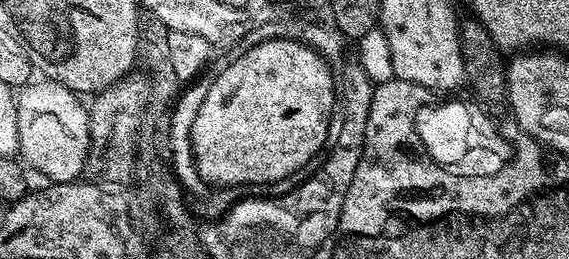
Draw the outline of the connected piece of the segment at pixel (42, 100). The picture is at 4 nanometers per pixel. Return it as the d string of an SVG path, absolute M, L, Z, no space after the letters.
M46 79L32 80L18 90L19 153L28 166L31 164L37 172L44 173L48 182L73 181L84 172L91 132L87 118L88 106L79 101L82 100L64 85Z

